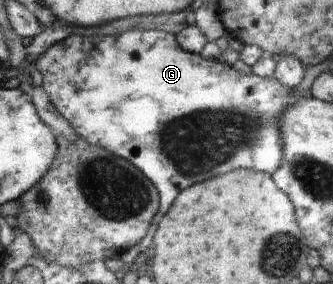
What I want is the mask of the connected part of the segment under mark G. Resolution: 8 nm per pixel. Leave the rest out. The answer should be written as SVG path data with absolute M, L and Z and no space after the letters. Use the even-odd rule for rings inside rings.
M135 30L119 35L88 35L85 31L76 31L37 55L35 67L42 74L41 86L72 130L90 144L100 145L131 162L152 181L160 194L159 210L146 236L120 255L125 264L135 267L146 256L158 222L180 190L234 169L271 175L281 165L279 116L288 105L296 102L288 97L293 89L273 77L240 74L231 65L220 64L218 59L206 59L182 50L173 30Z

